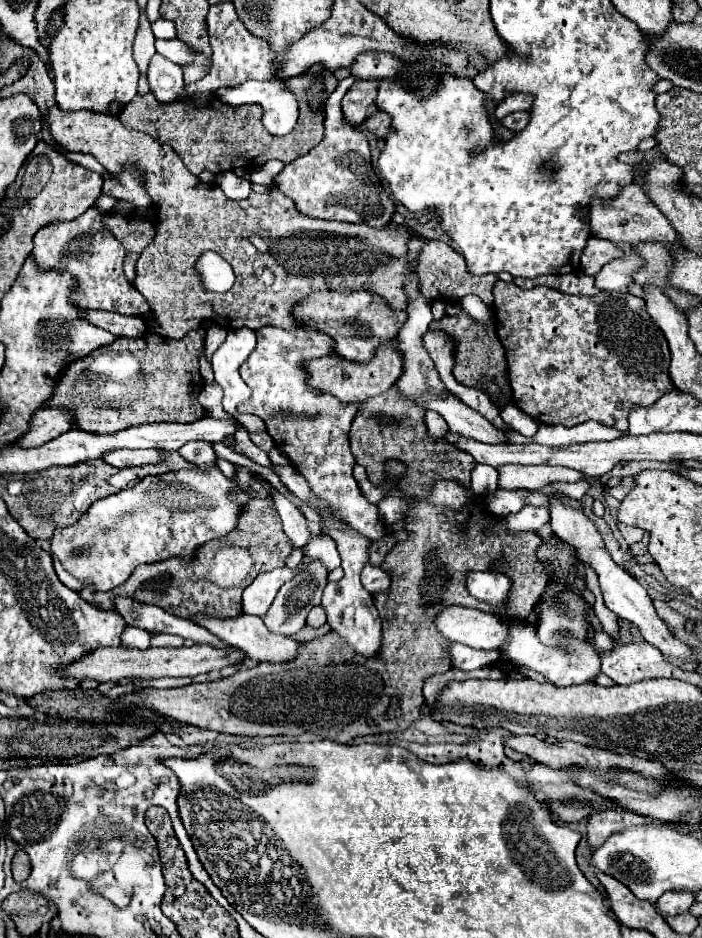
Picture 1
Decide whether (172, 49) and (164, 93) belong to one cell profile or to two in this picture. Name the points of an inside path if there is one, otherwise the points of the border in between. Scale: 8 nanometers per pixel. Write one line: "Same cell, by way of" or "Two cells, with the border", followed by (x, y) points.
Two cells, with the border (157, 53), (183, 68)

